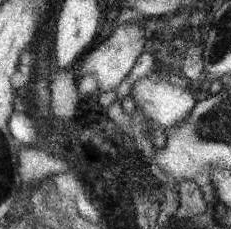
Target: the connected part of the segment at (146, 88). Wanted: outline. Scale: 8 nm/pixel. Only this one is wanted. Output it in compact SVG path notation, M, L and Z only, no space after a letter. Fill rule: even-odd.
M152 76L135 81L129 97L143 116L155 121L162 129L181 125L181 120L189 117L191 109L198 103L188 89Z

